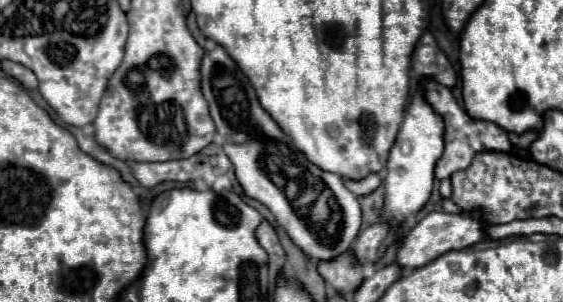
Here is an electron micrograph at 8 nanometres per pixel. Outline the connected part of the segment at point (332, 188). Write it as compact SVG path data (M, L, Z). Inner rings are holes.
M216 45L204 53L200 75L202 93L210 105L220 145L232 161L244 193L264 203L274 213L278 225L286 227L290 239L308 257L316 261L332 259L348 251L360 229L360 205L356 195L344 187L342 177L312 165L304 153L292 145L288 133L264 113L248 77L244 77L224 47Z

